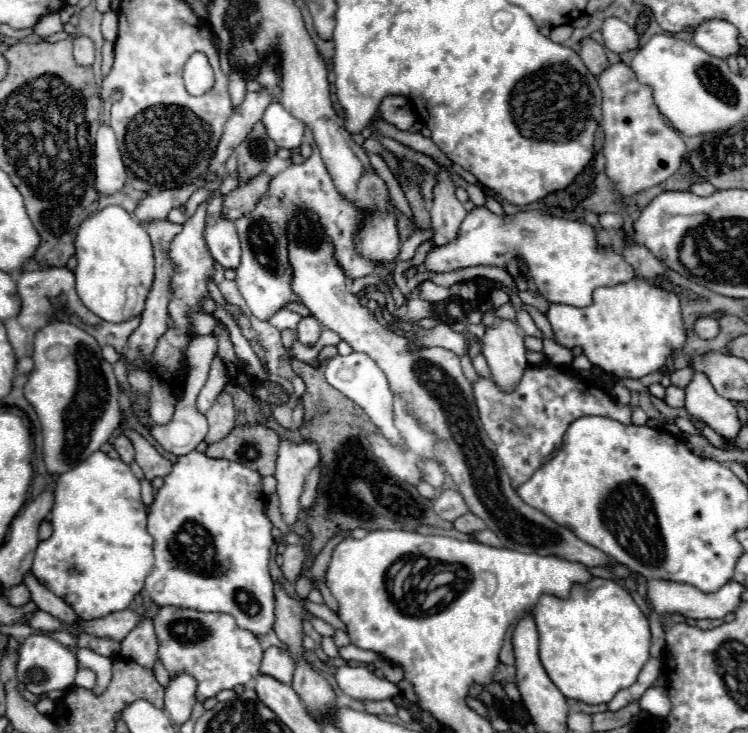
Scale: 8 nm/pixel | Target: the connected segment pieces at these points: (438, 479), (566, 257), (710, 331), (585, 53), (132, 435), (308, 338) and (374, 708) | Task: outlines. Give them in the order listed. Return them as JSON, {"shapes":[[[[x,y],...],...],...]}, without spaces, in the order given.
{"shapes":[[[[432,460],[420,462],[420,466],[422,466],[422,470],[424,470],[424,480],[426,480],[428,484],[432,484],[434,488],[440,488],[442,482],[444,482],[444,472],[442,472],[442,468],[440,468],[436,462],[432,462]]],[[[474,208],[474,210],[464,218],[464,222],[462,222],[462,226],[460,226],[460,232],[458,232],[458,236],[456,236],[454,240],[448,240],[448,242],[442,244],[442,246],[434,246],[434,248],[426,254],[426,260],[424,260],[422,264],[414,264],[414,266],[410,266],[410,268],[414,268],[416,272],[452,272],[452,270],[460,270],[460,268],[466,268],[466,266],[480,266],[480,264],[482,264],[482,266],[502,266],[502,268],[504,268],[508,260],[512,260],[512,258],[518,260],[518,256],[522,256],[522,258],[526,260],[534,284],[538,286],[540,294],[546,296],[548,302],[560,302],[560,304],[578,306],[578,308],[584,308],[584,306],[592,304],[592,292],[594,292],[594,288],[598,288],[598,286],[614,286],[614,284],[628,282],[628,280],[634,278],[634,270],[624,262],[624,258],[622,258],[620,254],[616,254],[616,252],[612,252],[612,250],[602,250],[602,248],[596,244],[596,240],[594,240],[594,228],[592,228],[590,224],[562,220],[562,218],[556,218],[556,216],[540,214],[540,212],[536,212],[536,210],[530,210],[530,212],[518,212],[516,216],[496,216],[496,214],[492,214],[488,208]]],[[[698,318],[694,322],[694,334],[698,338],[704,338],[704,340],[714,338],[718,334],[718,320],[714,320],[714,318]]],[[[582,38],[580,40],[580,58],[584,62],[584,66],[594,74],[598,76],[606,66],[608,66],[608,60],[606,60],[606,54],[604,54],[604,48],[592,40],[592,38]]],[[[124,430],[122,432],[136,450],[136,462],[146,474],[146,480],[154,480],[156,476],[166,476],[172,470],[172,462],[166,460],[140,432],[136,430]]],[[[304,316],[304,318],[300,320],[296,332],[298,332],[298,340],[300,340],[302,344],[312,346],[312,344],[316,344],[316,340],[318,340],[318,336],[320,336],[322,326],[320,326],[320,322],[318,322],[314,316]]],[[[380,700],[380,702],[364,702],[366,712],[376,714],[376,716],[394,716],[398,714],[398,708],[392,700]]]]}

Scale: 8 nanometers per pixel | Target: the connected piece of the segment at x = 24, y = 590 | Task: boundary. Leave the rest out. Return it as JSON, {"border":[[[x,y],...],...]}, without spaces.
{"border":[[[20,584],[16,588],[10,588],[4,592],[4,598],[12,604],[12,606],[22,606],[30,600],[30,592],[28,592],[28,586],[26,584]]]}

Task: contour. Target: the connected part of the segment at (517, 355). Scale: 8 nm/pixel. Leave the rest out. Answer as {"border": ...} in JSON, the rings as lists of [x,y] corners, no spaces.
{"border":[[[496,320],[496,324],[486,330],[482,342],[490,380],[502,392],[514,392],[528,368],[526,348],[522,336],[518,334],[518,324],[510,320]]]}

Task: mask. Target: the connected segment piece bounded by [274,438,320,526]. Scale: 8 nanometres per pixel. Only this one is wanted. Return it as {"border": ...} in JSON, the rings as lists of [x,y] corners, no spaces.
{"border":[[[280,438],[278,460],[276,460],[276,480],[278,480],[278,496],[280,510],[288,526],[292,526],[298,518],[298,498],[302,494],[306,474],[318,464],[320,452],[314,440],[292,442],[288,438]]]}

